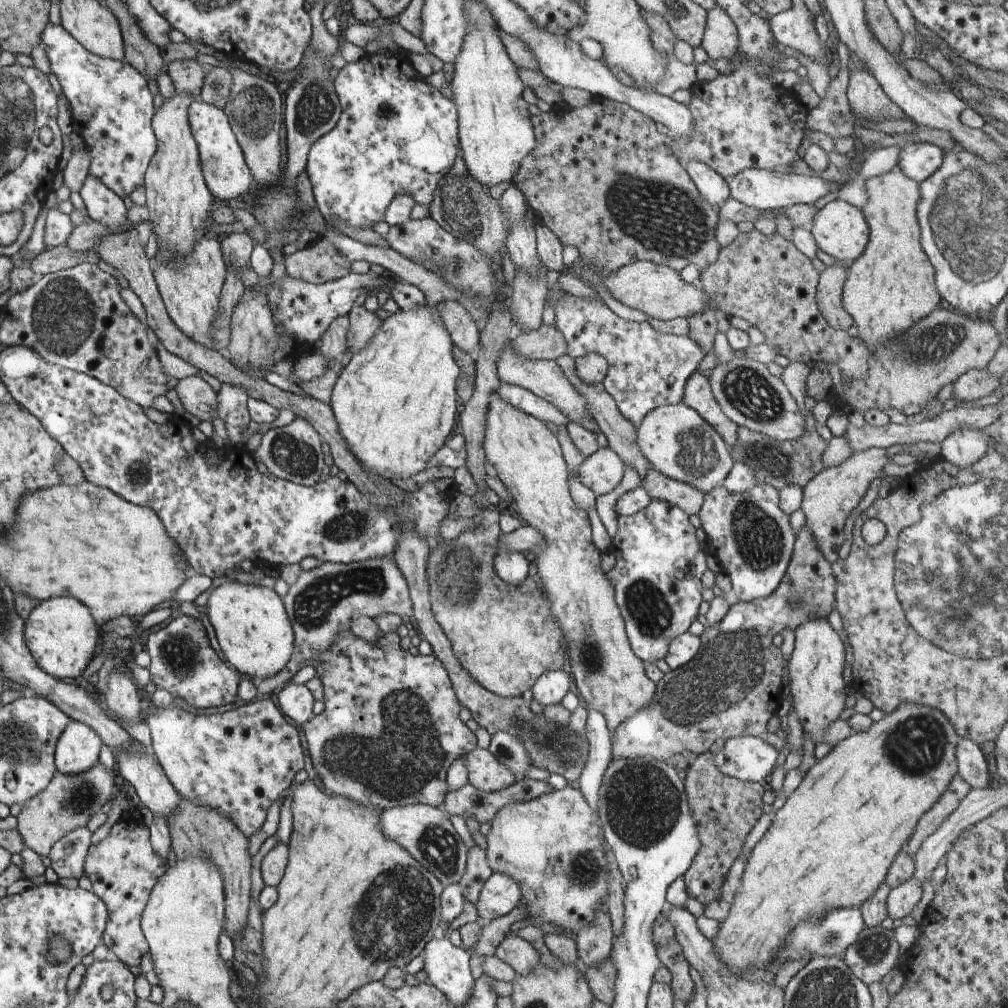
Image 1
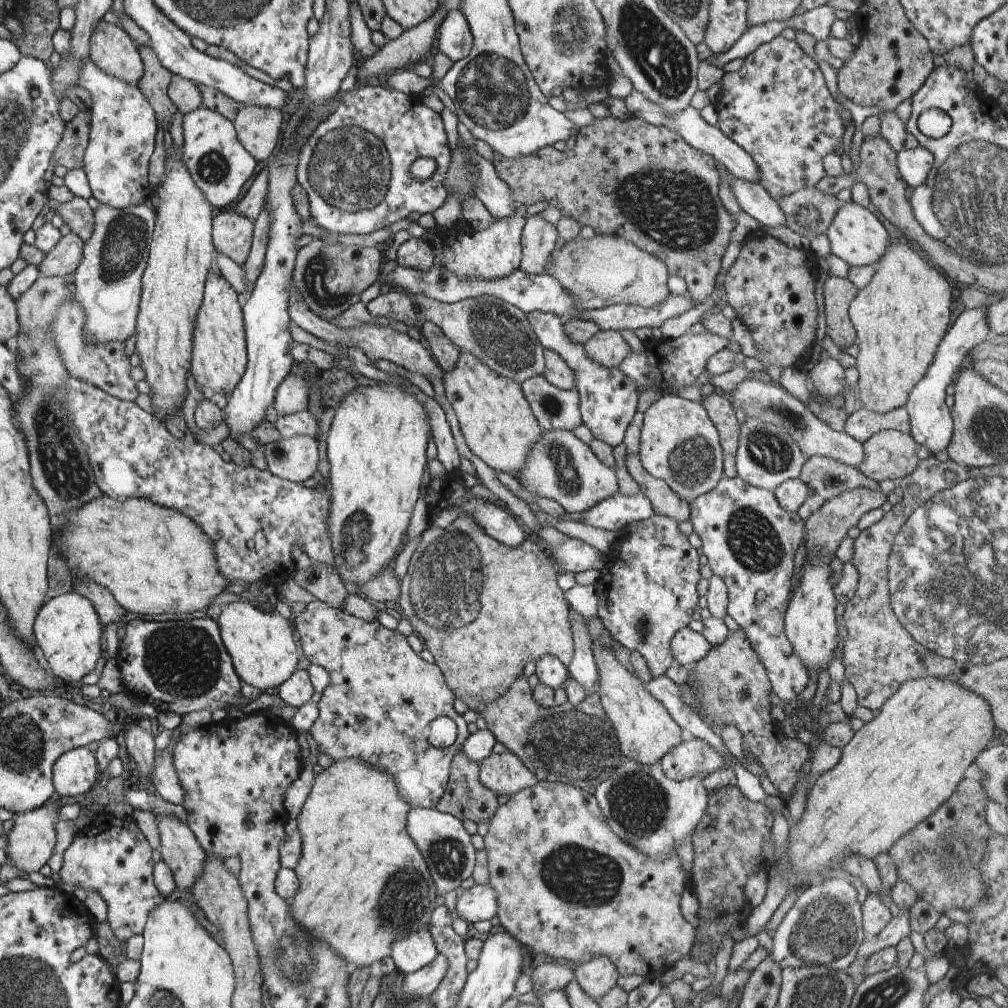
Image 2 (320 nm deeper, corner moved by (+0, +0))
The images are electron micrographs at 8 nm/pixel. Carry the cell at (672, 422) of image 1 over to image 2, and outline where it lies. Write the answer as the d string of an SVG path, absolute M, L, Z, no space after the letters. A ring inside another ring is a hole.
M664 394L643 415L639 444L642 466L654 478L662 479L687 503L716 488L723 474L723 452L719 432L701 401Z

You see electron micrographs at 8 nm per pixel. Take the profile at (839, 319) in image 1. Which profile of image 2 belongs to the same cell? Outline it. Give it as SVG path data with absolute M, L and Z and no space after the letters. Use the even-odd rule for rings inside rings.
M832 275L825 282L827 334L840 350L856 344L857 332L849 317L849 306L858 291L856 285L847 278Z

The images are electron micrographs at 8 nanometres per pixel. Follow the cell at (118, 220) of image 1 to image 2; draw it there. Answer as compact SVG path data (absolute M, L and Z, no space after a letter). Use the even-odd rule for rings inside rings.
M100 205L95 212L92 236L85 241L80 266L75 270L75 300L83 308L83 339L88 345L112 340L128 340L136 328L140 304L140 278L146 274L148 248L153 242L152 230L157 222L148 206L115 209Z

